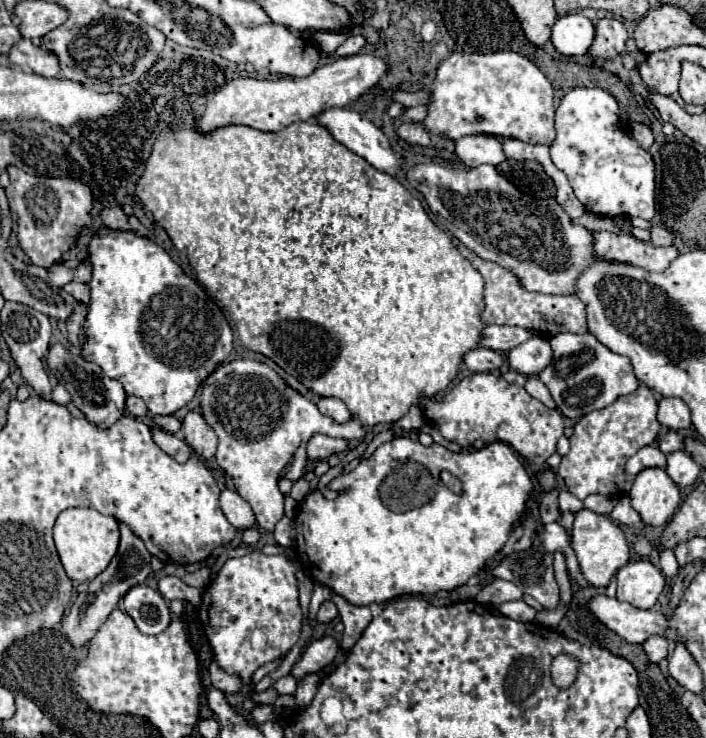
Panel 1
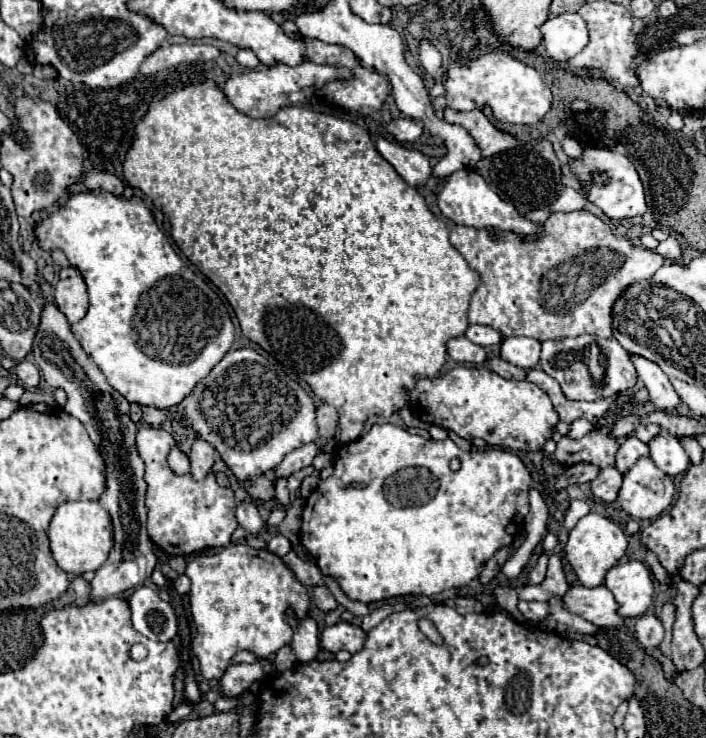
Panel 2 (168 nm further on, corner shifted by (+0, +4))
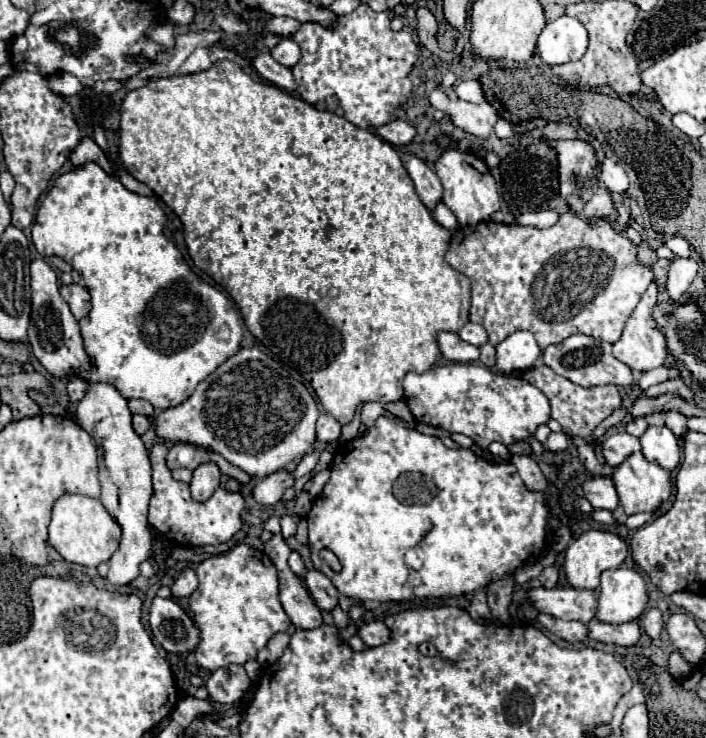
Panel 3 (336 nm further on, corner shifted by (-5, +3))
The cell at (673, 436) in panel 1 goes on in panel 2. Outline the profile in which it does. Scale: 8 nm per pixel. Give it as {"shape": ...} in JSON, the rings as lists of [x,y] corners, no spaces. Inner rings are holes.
{"shape":[[[639,426],[639,428],[635,430],[635,434],[637,434],[637,438],[639,438],[641,442],[649,444],[653,438],[657,438],[657,436],[661,434],[661,428],[659,428],[659,426]]]}

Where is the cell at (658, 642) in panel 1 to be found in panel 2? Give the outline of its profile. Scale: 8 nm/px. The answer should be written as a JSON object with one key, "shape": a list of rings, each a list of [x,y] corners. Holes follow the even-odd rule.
{"shape":[[[649,612],[645,616],[641,616],[635,624],[635,636],[639,640],[639,644],[645,648],[645,650],[655,650],[659,648],[661,640],[663,640],[663,626],[659,622],[659,618]]]}

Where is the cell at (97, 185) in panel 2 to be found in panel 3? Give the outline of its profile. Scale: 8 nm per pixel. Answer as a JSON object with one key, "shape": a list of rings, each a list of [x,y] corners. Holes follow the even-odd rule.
{"shape":[[[84,137],[84,139],[80,141],[80,145],[72,151],[70,161],[72,161],[74,167],[80,167],[80,165],[86,163],[86,161],[94,161],[94,163],[98,163],[104,171],[114,173],[110,161],[108,161],[108,157],[104,155],[104,151],[102,151],[102,149],[100,149],[100,147],[90,139],[90,137]]]}

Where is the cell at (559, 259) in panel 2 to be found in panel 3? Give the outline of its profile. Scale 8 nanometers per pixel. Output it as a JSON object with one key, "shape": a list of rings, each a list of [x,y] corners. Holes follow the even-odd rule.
{"shape":[[[572,211],[562,213],[558,223],[548,229],[494,221],[460,227],[454,231],[444,259],[450,267],[464,273],[472,281],[468,319],[486,329],[490,345],[498,345],[506,339],[506,335],[520,329],[530,331],[540,349],[562,343],[572,333],[584,333],[600,341],[616,343],[630,311],[634,311],[642,291],[646,291],[650,279],[654,279],[654,273],[636,257],[636,245],[630,243],[630,239],[620,235],[608,221],[590,225],[586,219],[578,219]]]}

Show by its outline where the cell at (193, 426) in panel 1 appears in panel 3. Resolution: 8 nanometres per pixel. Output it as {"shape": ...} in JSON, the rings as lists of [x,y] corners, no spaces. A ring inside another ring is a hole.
{"shape":[[[204,463],[194,469],[194,479],[190,483],[190,493],[194,501],[208,501],[218,487],[220,487],[220,471],[214,463]]]}

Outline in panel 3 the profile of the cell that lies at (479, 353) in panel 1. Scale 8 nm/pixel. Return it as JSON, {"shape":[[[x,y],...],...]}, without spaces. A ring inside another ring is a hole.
{"shape":[[[448,331],[438,333],[438,347],[448,361],[454,363],[478,361],[478,347],[458,339],[458,333],[448,333]]]}

